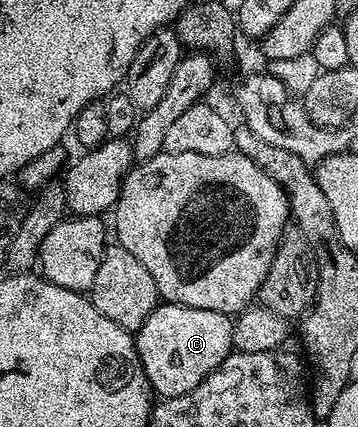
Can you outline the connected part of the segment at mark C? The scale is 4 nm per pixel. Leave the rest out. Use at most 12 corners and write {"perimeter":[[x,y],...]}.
{"perimeter":[[160,304],[136,331],[163,399],[196,388],[233,350],[231,315]]}

